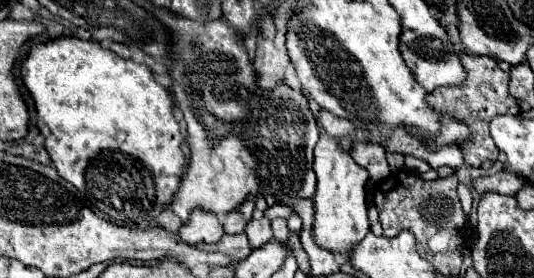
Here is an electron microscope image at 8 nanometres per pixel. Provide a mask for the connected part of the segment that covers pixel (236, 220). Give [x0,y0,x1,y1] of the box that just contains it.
[223,211,245,235]

